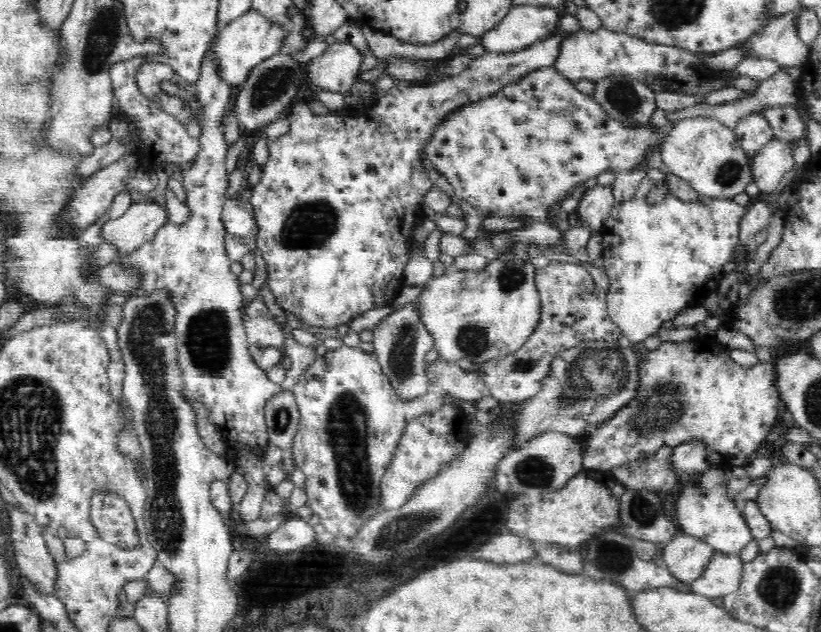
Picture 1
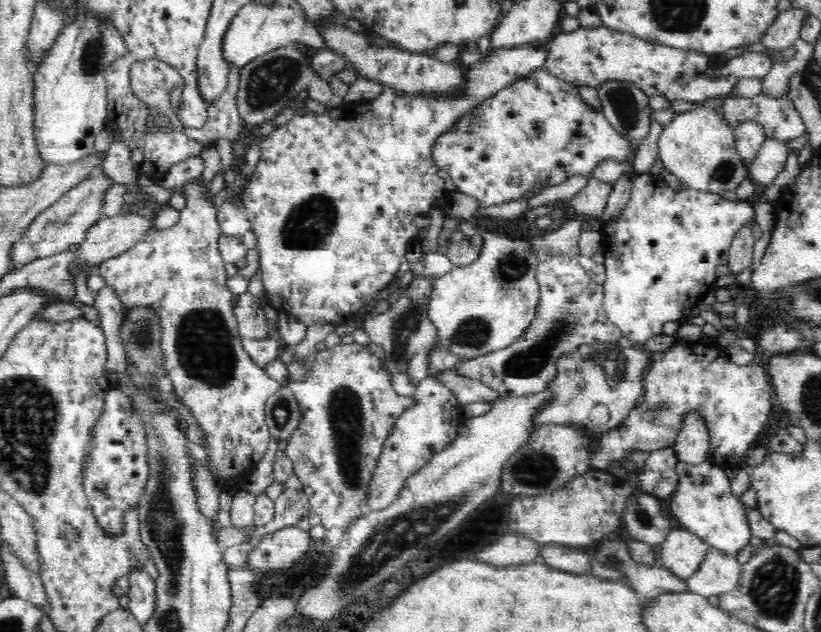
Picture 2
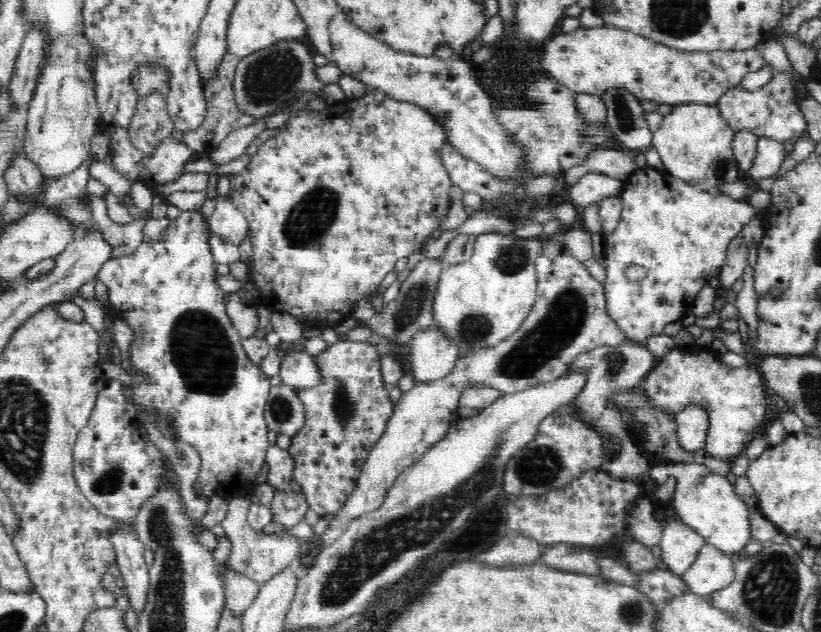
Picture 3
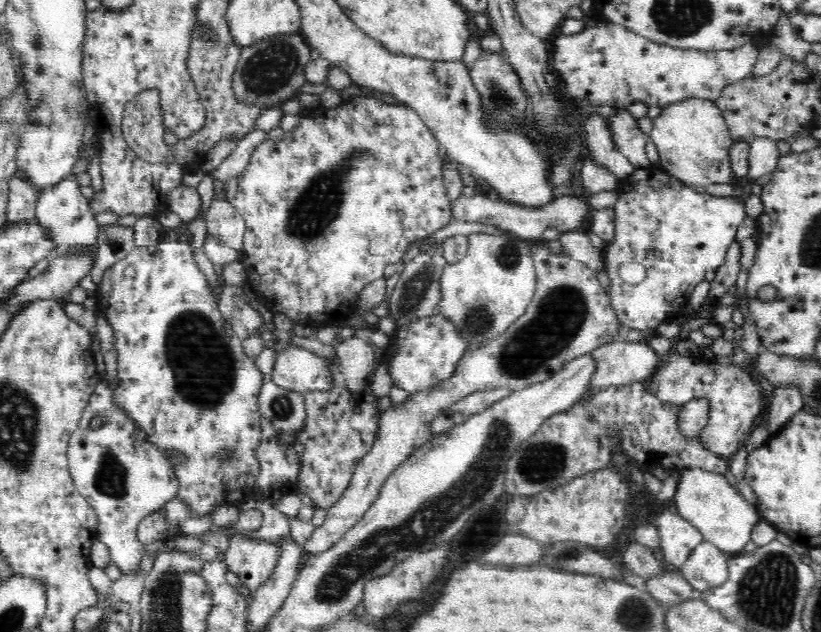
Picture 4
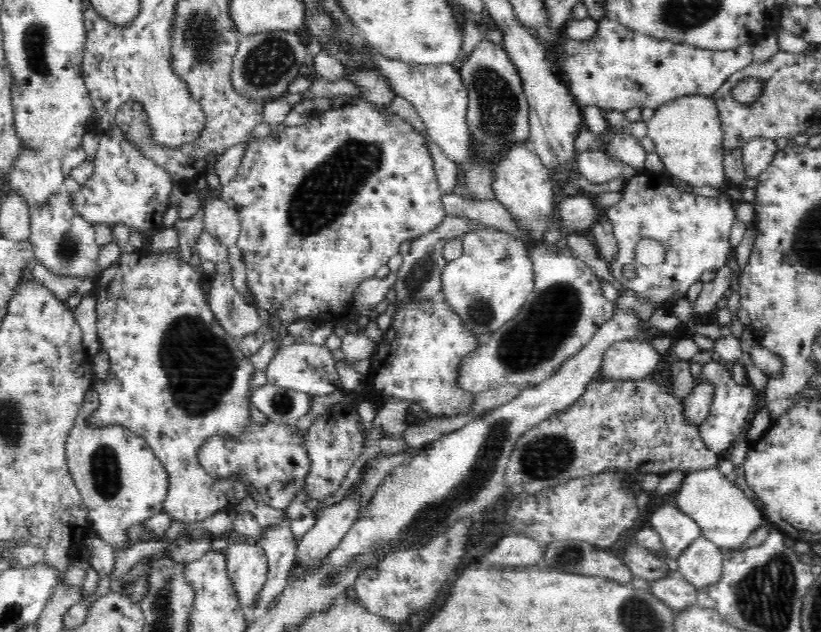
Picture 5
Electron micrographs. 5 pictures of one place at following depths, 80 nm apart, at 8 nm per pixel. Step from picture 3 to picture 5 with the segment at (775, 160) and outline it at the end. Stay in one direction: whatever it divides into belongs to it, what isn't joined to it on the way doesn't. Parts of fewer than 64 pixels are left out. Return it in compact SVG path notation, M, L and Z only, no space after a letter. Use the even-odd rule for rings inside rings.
M756 137L745 142L740 148L741 162L748 179L754 179L770 164L774 156L775 139Z

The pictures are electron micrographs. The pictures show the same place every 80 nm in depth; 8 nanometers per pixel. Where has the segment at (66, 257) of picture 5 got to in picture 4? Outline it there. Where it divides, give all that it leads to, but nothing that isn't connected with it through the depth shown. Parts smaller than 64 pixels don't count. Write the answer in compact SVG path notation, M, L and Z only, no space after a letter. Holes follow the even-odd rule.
M68 174L64 181L56 186L50 186L46 190L42 190L42 194L37 196L35 200L35 224L41 228L45 240L49 240L52 254L56 256L84 256L88 250L92 250L98 243L98 227L95 217L89 214L87 210L87 199L80 191L82 186L76 180L78 174Z

